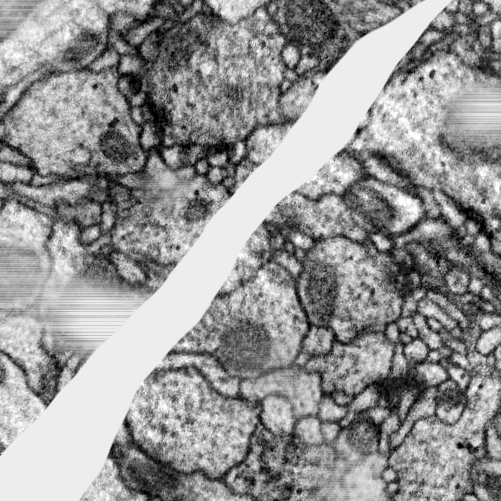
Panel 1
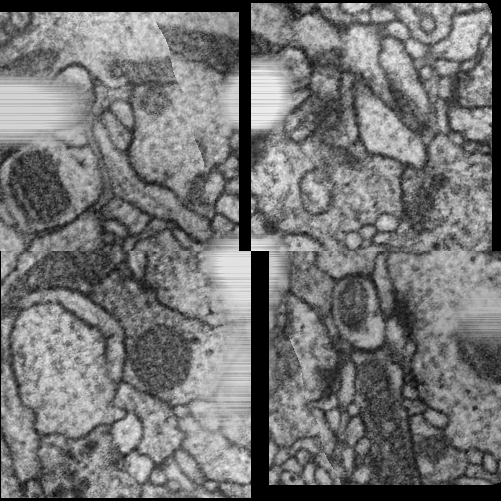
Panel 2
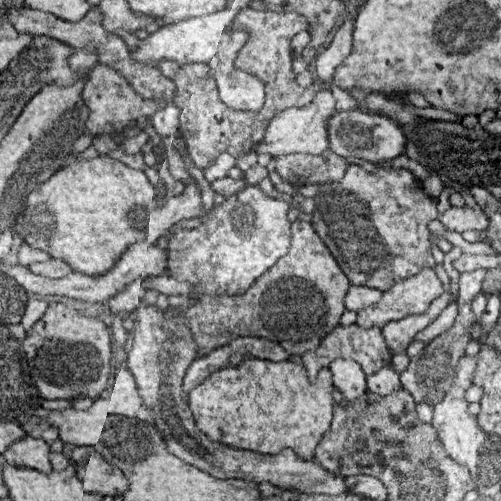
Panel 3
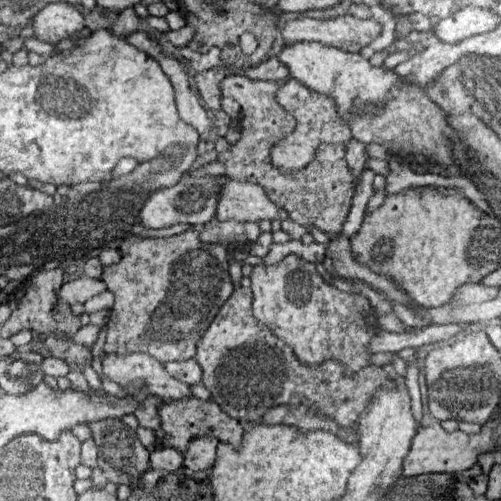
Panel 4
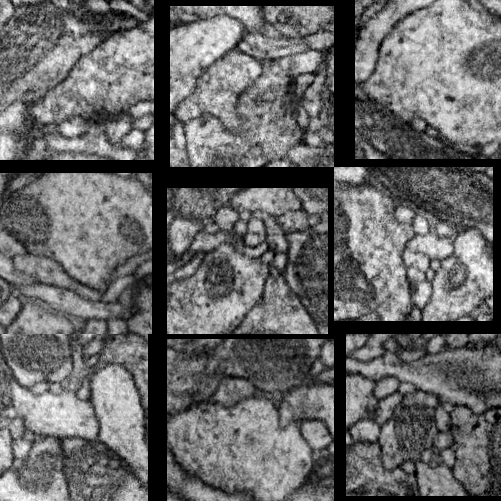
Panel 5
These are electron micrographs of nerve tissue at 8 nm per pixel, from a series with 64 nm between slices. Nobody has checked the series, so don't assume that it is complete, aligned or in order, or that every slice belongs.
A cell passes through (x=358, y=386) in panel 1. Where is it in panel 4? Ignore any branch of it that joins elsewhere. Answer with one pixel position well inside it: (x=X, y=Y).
(x=122, y=370)

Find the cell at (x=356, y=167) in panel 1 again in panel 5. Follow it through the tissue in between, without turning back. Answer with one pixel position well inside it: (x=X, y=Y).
(x=269, y=193)

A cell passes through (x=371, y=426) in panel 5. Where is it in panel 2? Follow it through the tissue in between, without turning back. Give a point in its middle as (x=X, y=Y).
(x=139, y=467)

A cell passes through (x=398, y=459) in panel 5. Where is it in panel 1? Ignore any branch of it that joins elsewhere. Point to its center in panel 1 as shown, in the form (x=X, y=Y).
(x=362, y=437)

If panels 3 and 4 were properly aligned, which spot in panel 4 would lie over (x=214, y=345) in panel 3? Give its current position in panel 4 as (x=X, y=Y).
(x=333, y=407)

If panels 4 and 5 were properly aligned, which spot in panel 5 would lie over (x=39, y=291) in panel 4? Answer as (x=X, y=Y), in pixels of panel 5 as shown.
(x=476, y=252)

